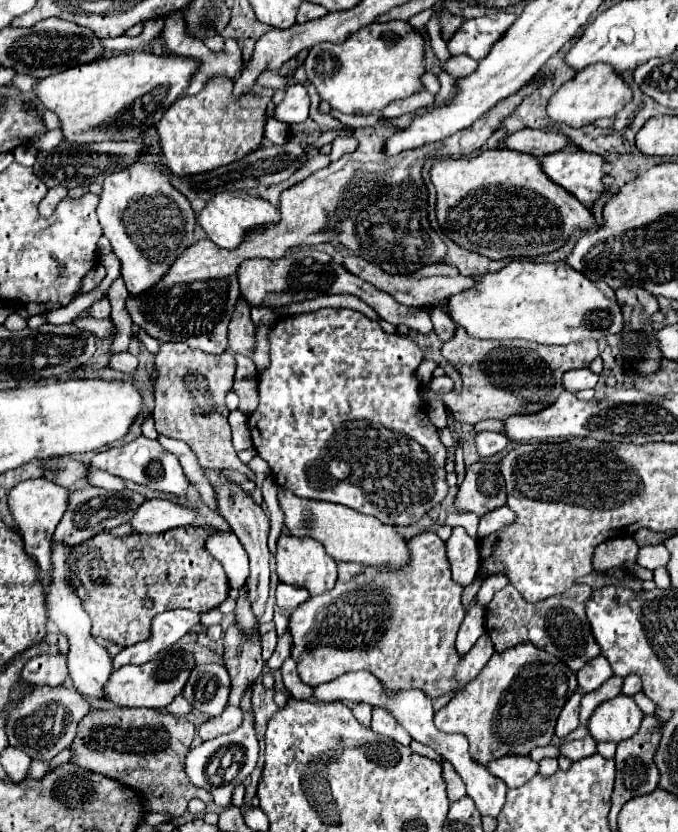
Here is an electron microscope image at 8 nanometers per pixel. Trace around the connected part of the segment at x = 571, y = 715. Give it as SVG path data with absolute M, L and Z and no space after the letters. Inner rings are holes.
M574 692L574 696L570 696L570 700L566 700L560 716L558 716L558 724L556 724L556 736L564 738L570 732L574 732L578 728L578 714L580 714L580 692Z

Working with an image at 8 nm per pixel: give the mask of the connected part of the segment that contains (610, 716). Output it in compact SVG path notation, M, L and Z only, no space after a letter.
M618 694L610 700L604 700L590 718L590 734L594 740L614 740L622 742L634 732L638 732L644 714L636 706L632 696Z

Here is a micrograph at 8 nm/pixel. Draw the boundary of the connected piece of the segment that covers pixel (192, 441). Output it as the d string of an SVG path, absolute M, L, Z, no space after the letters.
M166 342L160 344L160 352L156 354L156 372L154 424L158 434L184 440L196 452L200 466L206 470L232 468L254 482L256 474L248 468L248 464L240 462L238 454L232 448L228 424L230 412L224 404L224 398L232 390L234 382L234 354L224 352L220 356L214 356L200 350L190 350L188 344L182 342Z

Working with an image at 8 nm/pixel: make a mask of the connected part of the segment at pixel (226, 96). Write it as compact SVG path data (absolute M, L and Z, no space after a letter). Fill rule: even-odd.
M214 76L212 80L206 82L204 90L200 90L194 96L180 96L162 116L162 120L158 122L156 130L158 130L158 140L160 140L160 148L162 154L166 158L168 168L176 174L176 176L186 176L186 174L200 174L200 172L208 172L220 166L226 166L234 160L244 158L246 154L250 154L252 150L256 150L264 138L264 122L266 122L266 106L270 102L270 98L266 96L240 96L240 100L234 100L232 96L232 88L234 82L228 76Z

